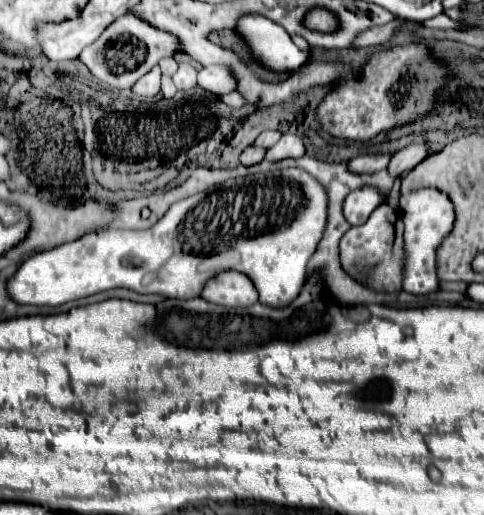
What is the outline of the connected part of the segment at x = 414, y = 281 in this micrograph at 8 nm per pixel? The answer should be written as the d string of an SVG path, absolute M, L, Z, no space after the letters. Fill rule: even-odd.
M421 189L415 193L407 193L399 197L399 214L404 223L403 243L405 243L405 267L403 267L403 291L413 295L425 295L437 291L437 275L435 275L435 249L439 241L451 231L453 225L453 205L447 195L435 189Z

